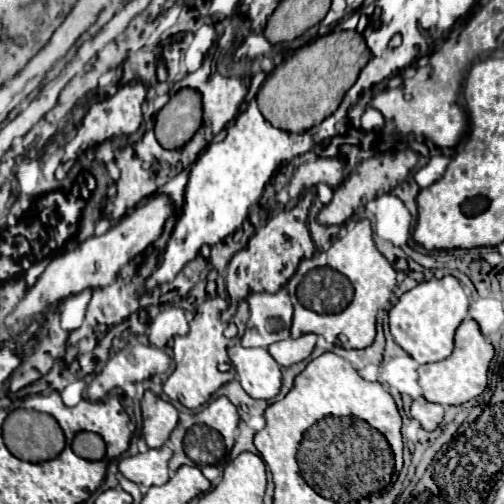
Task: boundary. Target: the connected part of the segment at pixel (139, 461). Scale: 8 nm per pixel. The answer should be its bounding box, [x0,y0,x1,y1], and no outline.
[118,446,172,488]

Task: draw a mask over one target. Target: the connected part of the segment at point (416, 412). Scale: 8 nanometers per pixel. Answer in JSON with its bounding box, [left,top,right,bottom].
[410,398,444,432]

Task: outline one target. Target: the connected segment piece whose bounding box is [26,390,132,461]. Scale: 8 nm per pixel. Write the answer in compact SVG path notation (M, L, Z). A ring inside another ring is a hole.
M54 390L50 392L48 396L44 394L30 394L26 396L26 408L32 408L32 410L38 410L38 412L46 412L50 416L54 416L58 420L58 424L62 426L64 434L66 434L66 440L68 444L72 442L74 434L82 432L82 430L90 430L90 432L96 432L104 438L106 442L106 458L109 461L119 458L126 450L128 450L131 442L132 432L129 428L130 418L128 414L124 412L120 400L116 396L110 396L106 402L90 402L90 400L80 400L76 406L68 408L60 394ZM112 442L119 442L121 446L112 446Z

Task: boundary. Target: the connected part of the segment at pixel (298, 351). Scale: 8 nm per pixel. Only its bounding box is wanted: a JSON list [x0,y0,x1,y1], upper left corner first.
[268,334,318,366]

